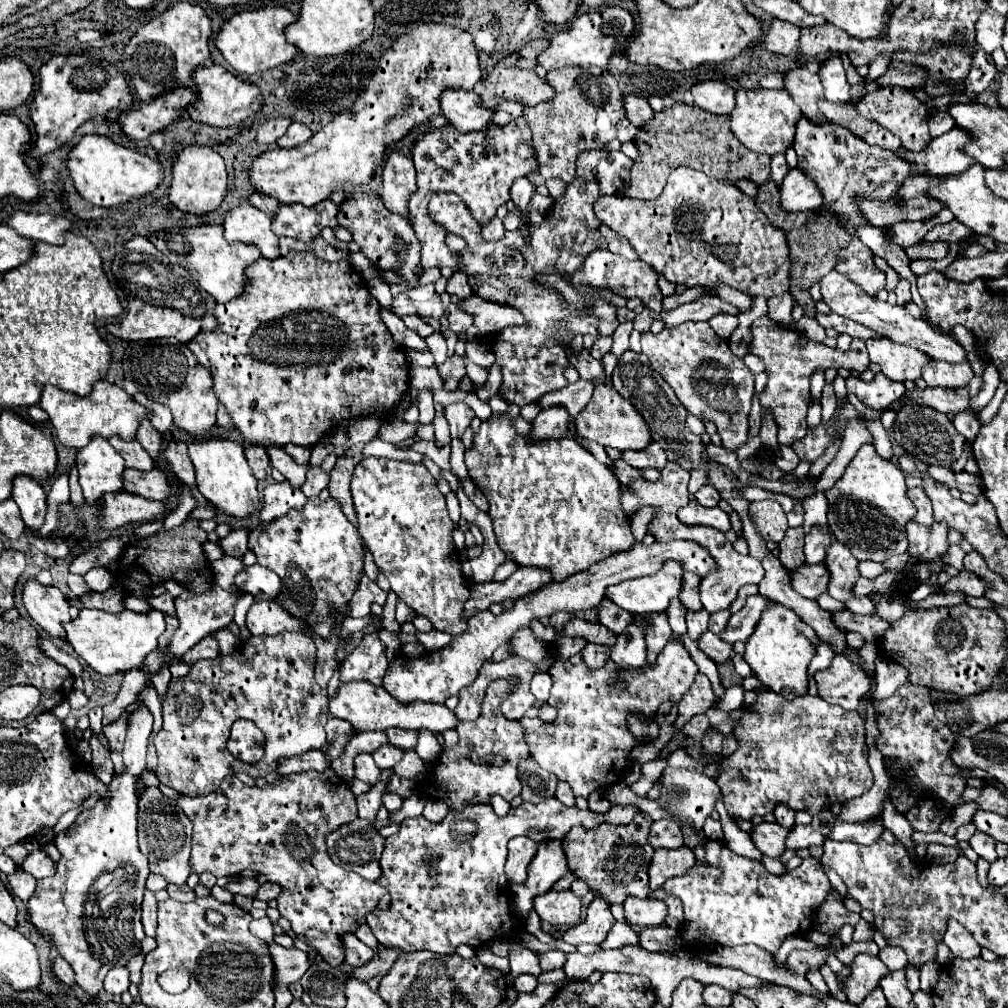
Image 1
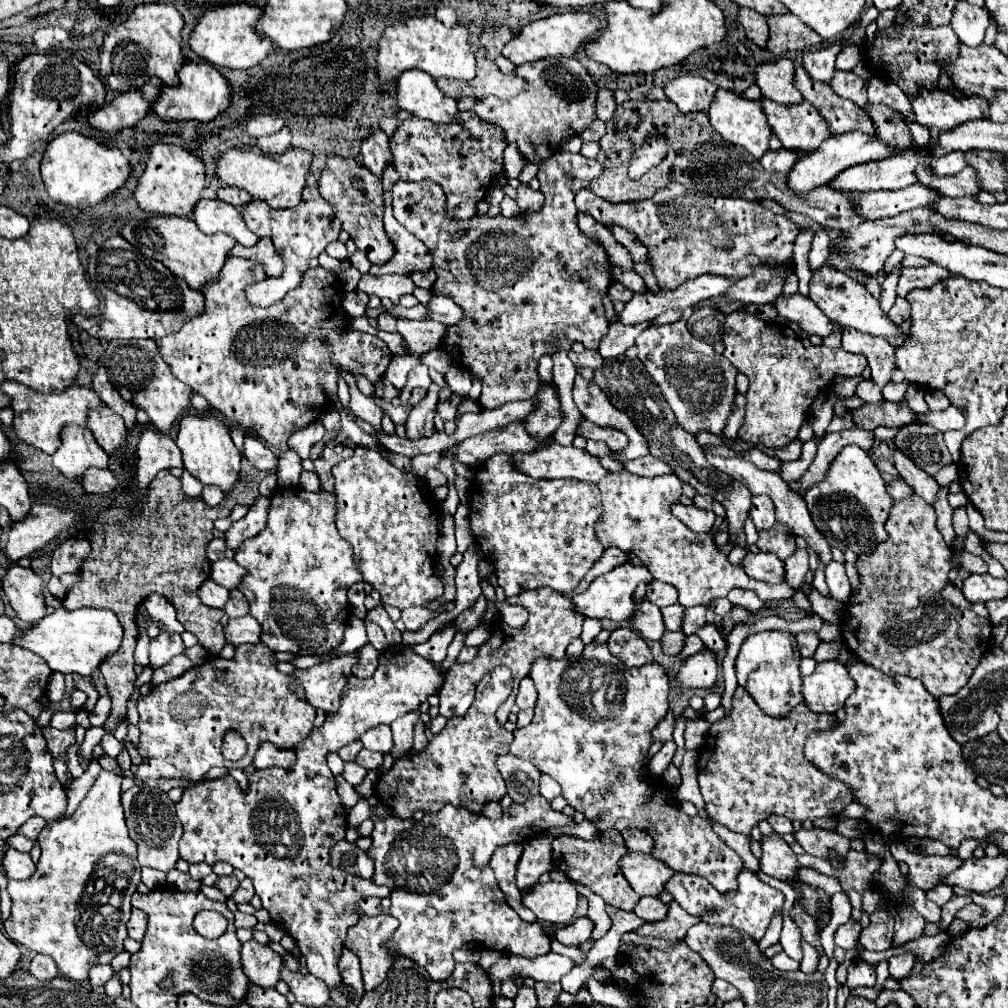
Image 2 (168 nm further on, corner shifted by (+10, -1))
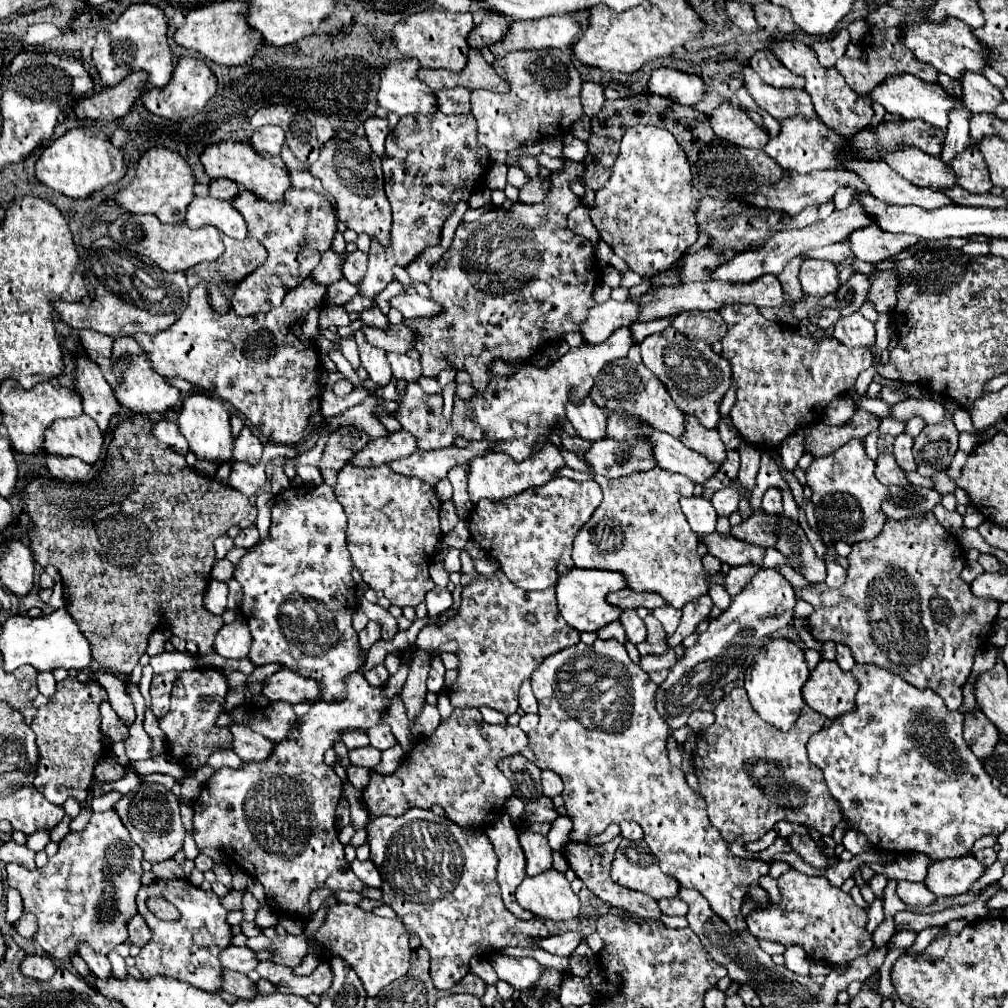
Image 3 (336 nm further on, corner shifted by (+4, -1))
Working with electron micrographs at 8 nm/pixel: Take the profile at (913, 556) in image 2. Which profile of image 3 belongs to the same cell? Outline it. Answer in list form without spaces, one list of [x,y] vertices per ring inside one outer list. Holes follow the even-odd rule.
[[[934,513],[902,521],[888,519],[878,537],[866,543],[854,543],[846,559],[848,577],[842,587],[830,589],[826,583],[794,587],[798,599],[804,599],[814,607],[814,613],[810,615],[812,635],[820,641],[832,639],[850,647],[856,663],[886,667],[914,687],[938,693],[948,709],[958,709],[962,705],[962,687],[972,671],[974,653],[988,641],[1000,603],[976,597],[970,591],[970,585],[960,579],[966,555],[956,537],[936,521]]]

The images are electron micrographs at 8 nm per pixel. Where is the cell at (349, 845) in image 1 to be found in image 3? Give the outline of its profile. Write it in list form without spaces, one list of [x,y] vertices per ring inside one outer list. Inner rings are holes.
[[[354,859],[352,863],[350,863],[350,867],[352,867],[352,871],[356,873],[356,877],[362,881],[362,883],[366,883],[368,887],[380,887],[380,883],[382,883],[382,879],[380,879],[380,873],[378,873],[378,869],[374,867],[374,863],[368,859],[368,861],[358,861],[358,859]]]

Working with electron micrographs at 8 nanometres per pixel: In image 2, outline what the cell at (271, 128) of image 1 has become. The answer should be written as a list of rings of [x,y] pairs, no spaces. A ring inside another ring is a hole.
[[[256,115],[254,119],[248,121],[248,135],[258,139],[258,137],[266,137],[272,135],[276,131],[280,131],[284,127],[284,121],[280,117],[272,117],[272,115]]]

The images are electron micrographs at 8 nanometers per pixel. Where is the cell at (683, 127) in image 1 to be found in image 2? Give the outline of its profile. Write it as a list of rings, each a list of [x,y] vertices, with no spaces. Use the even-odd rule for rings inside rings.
[[[630,99],[616,107],[614,117],[608,121],[608,131],[600,139],[602,151],[596,157],[604,167],[604,175],[594,179],[590,183],[590,189],[606,199],[606,201],[642,201],[646,197],[652,197],[660,187],[664,187],[670,181],[678,181],[684,187],[692,187],[696,191],[704,191],[716,197],[742,197],[742,199],[772,199],[778,205],[782,205],[788,211],[804,213],[812,217],[814,221],[826,225],[826,227],[838,227],[842,231],[848,231],[850,227],[858,227],[864,219],[860,219],[860,213],[848,199],[854,199],[856,195],[844,195],[844,191],[832,191],[832,187],[816,187],[810,193],[794,193],[786,185],[786,175],[770,173],[762,169],[760,161],[732,145],[720,139],[716,131],[712,131],[712,125],[708,123],[706,113],[680,113],[674,103],[666,101],[650,101],[650,99]],[[656,135],[664,135],[668,143],[668,155],[660,161],[660,165],[652,167],[646,175],[640,179],[628,179],[628,157],[632,159],[632,151],[640,147],[640,143],[654,139]]]

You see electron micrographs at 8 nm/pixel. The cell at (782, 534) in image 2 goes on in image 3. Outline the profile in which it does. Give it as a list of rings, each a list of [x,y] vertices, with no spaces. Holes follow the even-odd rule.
[[[754,511],[748,519],[744,519],[740,525],[730,529],[730,535],[740,539],[740,541],[748,541],[754,545],[762,545],[762,547],[774,547],[776,543],[776,519],[766,515],[764,511]]]

